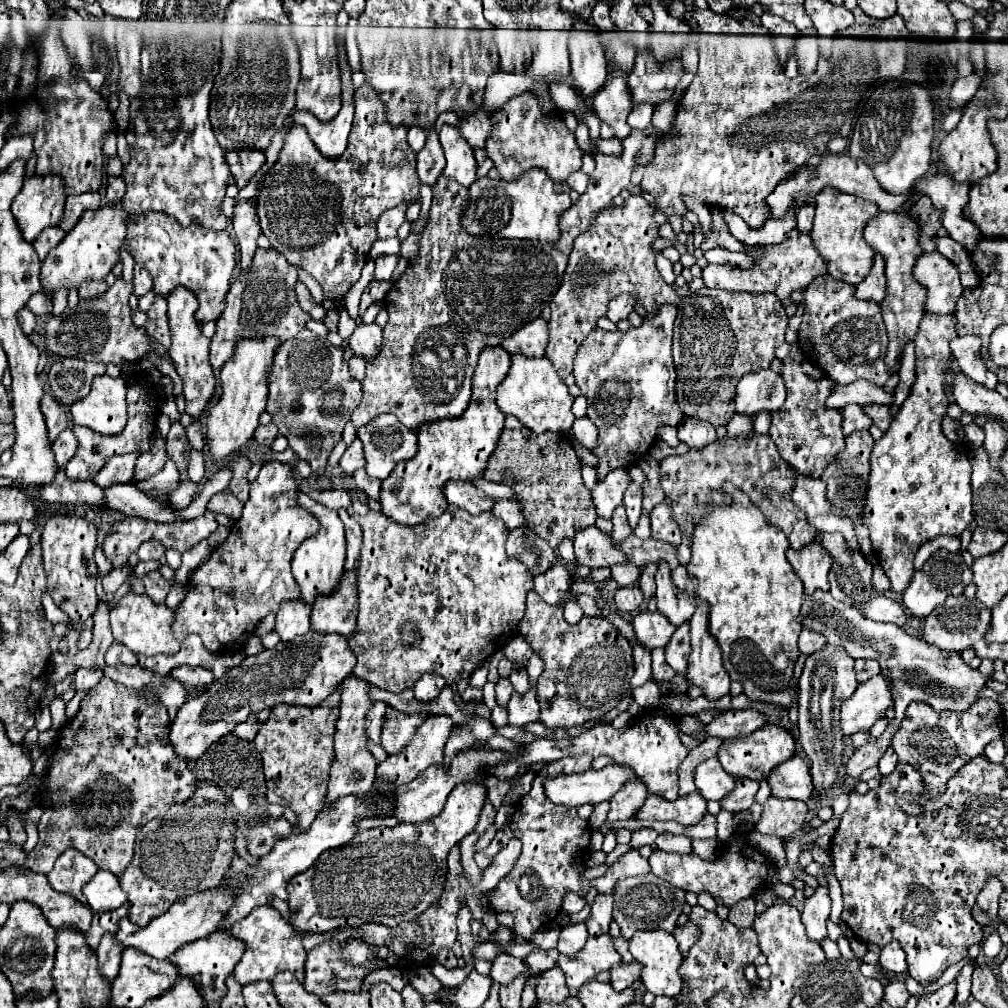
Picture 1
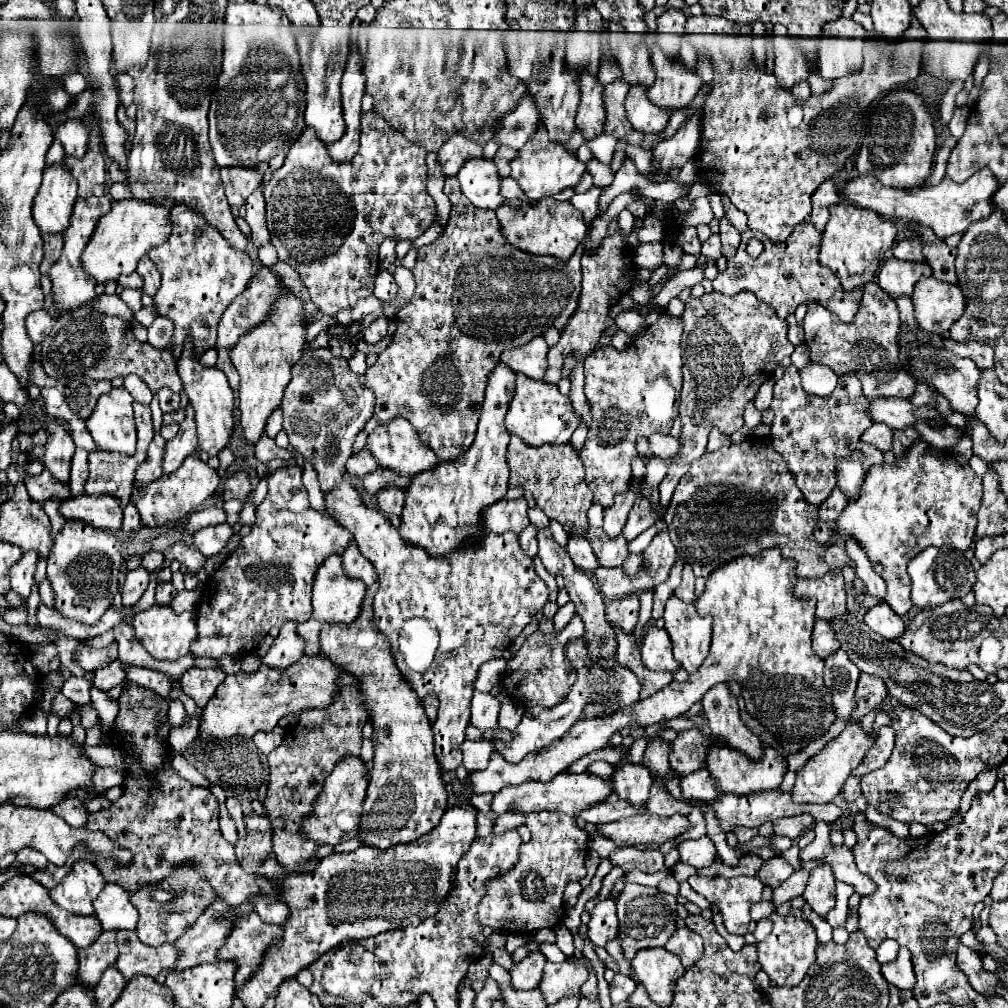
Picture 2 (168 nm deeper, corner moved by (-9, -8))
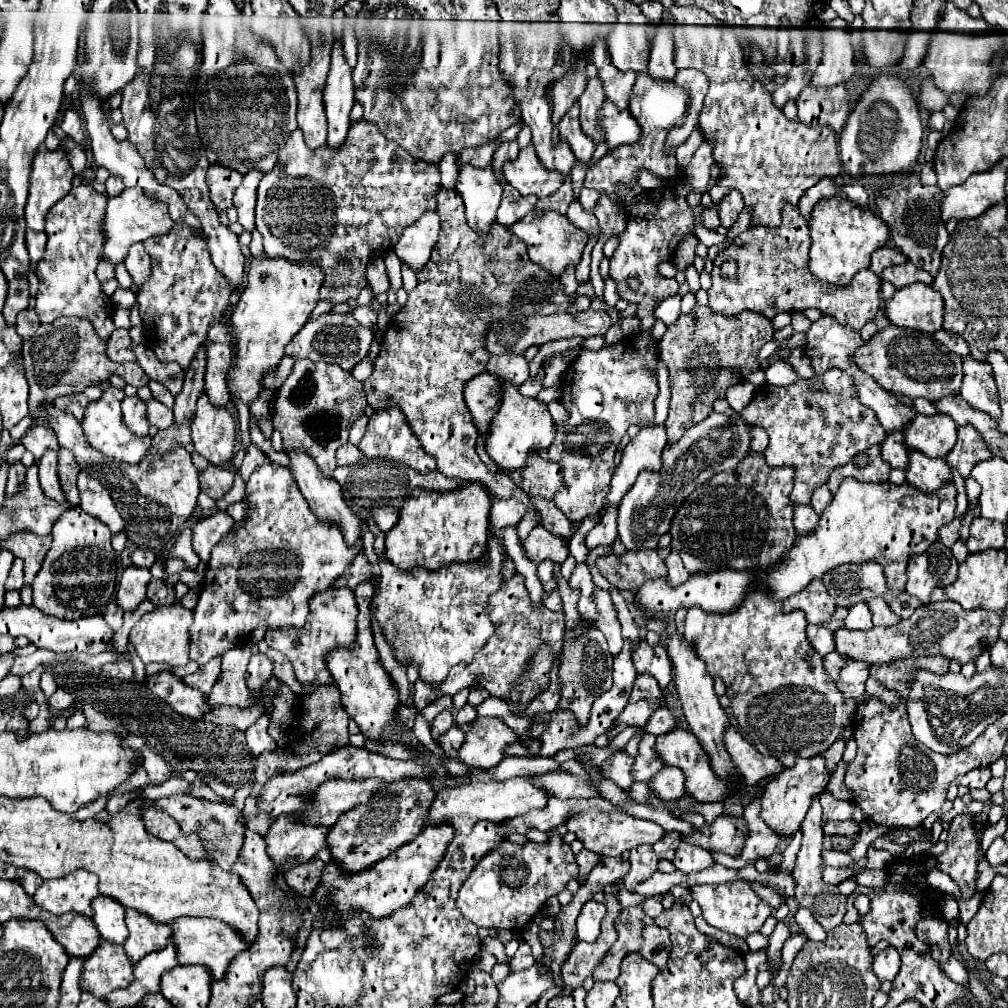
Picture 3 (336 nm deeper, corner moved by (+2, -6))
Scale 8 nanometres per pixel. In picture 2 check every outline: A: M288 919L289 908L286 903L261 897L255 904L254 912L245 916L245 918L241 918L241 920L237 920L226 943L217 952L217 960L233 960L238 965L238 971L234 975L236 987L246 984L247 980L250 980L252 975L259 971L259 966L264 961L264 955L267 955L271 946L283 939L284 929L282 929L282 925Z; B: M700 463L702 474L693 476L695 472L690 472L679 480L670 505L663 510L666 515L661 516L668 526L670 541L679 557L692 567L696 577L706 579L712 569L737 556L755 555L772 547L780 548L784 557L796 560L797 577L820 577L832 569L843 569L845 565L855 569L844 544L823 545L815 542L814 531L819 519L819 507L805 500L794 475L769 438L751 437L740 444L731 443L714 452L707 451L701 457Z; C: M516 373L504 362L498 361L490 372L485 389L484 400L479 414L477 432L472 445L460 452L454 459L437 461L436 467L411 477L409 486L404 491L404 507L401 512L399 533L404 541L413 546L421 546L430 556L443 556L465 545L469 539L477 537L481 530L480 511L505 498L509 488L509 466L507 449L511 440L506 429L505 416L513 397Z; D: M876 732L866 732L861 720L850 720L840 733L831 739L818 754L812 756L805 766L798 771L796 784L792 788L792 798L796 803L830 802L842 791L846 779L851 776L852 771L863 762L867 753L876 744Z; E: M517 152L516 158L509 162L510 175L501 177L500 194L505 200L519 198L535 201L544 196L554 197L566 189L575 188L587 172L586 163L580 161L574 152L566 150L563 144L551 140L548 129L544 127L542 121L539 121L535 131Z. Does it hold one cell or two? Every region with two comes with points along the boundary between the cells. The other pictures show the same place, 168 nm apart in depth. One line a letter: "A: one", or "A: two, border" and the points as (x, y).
A: two, border (254, 911), (263, 921), (279, 923), (281, 925)
B: one
C: one
D: one
E: two, border (508, 175), (518, 186), (527, 198)

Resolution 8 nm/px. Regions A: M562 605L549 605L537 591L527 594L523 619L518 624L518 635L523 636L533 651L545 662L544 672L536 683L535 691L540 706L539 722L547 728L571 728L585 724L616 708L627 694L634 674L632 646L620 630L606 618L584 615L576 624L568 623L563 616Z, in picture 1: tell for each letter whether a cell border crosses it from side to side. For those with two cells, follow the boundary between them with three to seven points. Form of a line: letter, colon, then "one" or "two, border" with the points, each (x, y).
A: one

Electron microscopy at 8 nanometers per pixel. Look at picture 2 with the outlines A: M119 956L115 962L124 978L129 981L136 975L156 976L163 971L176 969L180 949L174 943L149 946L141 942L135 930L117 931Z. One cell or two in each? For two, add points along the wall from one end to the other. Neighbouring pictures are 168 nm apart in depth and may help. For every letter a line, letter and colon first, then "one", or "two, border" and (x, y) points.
A: one

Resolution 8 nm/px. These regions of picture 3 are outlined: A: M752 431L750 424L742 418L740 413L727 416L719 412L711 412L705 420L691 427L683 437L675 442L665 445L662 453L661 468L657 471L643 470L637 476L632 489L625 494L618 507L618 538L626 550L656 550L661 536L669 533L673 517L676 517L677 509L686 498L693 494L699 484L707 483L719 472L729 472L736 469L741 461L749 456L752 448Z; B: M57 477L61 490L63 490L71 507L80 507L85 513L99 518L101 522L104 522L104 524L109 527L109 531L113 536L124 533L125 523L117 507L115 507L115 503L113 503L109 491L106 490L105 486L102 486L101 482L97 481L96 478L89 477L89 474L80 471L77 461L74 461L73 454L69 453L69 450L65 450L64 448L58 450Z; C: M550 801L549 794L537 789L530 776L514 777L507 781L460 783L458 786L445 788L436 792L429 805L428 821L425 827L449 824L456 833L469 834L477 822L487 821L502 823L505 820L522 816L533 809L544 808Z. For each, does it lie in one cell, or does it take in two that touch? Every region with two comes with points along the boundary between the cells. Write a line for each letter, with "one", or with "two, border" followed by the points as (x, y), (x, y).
A: one
B: two, border (80, 471), (76, 480), (80, 506)
C: one

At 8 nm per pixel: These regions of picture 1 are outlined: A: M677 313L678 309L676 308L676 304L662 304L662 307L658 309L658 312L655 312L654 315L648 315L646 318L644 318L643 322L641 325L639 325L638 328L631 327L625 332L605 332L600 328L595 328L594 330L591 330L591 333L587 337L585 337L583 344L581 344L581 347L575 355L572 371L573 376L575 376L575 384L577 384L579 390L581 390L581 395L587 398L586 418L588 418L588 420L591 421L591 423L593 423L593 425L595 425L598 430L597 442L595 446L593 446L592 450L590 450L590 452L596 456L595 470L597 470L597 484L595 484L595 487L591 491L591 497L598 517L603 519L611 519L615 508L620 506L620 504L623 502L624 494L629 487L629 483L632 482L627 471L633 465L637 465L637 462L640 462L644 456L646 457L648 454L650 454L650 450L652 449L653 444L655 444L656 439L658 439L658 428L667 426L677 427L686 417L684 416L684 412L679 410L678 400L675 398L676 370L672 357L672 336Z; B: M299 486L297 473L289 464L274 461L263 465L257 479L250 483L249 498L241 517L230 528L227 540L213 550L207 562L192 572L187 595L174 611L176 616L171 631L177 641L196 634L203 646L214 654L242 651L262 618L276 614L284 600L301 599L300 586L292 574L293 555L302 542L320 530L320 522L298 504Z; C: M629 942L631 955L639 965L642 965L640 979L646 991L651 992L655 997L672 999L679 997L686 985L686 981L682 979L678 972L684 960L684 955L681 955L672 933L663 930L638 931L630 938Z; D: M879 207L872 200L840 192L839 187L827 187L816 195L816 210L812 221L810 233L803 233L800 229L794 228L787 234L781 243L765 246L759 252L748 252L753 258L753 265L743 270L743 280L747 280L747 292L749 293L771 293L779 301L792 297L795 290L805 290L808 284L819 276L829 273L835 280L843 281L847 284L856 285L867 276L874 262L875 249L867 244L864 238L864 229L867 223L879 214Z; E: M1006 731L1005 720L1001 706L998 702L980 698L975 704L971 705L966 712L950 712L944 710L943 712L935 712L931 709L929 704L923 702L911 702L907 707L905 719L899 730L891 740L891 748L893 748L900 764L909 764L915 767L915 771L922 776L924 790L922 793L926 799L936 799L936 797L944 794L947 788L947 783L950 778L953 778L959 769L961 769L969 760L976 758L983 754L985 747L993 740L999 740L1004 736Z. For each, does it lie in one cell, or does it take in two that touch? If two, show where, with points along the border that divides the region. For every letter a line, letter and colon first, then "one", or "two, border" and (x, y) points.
A: two, border (627, 469), (620, 467), (611, 470), (601, 480), (597, 481)
B: one
C: one
D: two, border (810, 233), (812, 245), (824, 260), (828, 272)
E: one

